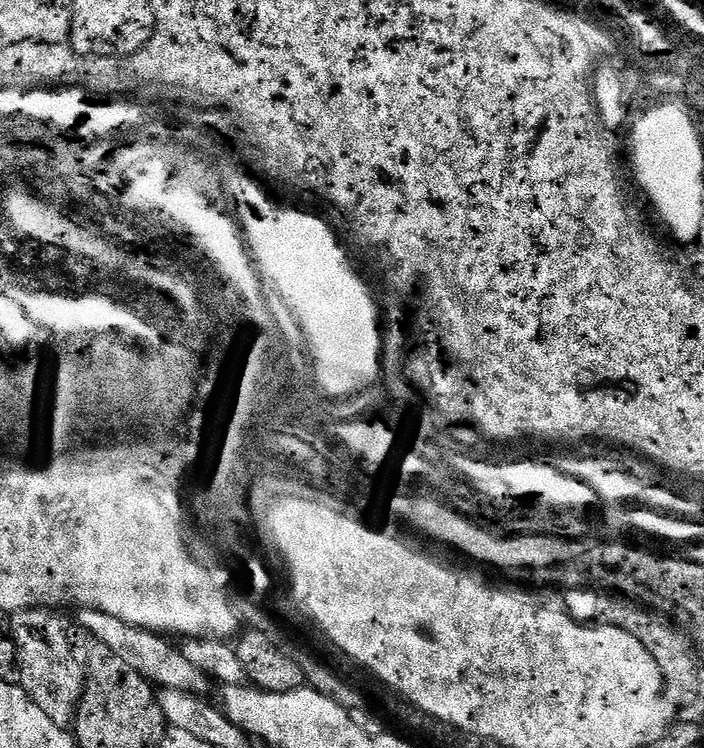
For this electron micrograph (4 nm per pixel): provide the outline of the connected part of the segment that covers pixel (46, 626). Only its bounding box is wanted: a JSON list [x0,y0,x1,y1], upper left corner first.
[10,608,86,729]

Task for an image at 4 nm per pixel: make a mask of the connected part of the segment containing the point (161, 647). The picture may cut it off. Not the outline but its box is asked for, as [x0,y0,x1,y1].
[75,608,210,697]

